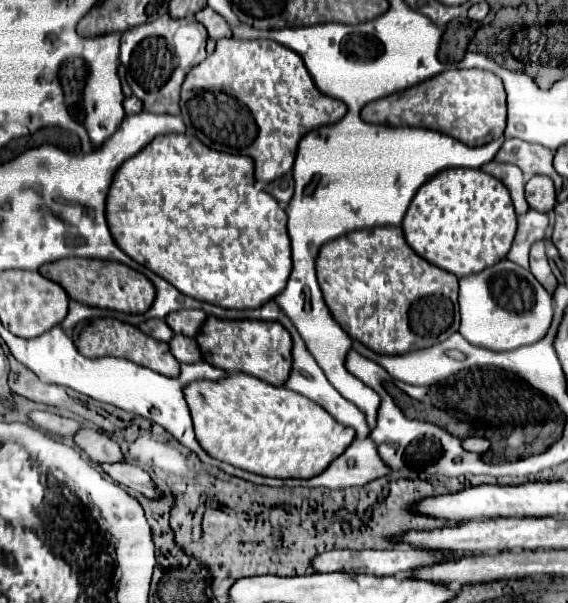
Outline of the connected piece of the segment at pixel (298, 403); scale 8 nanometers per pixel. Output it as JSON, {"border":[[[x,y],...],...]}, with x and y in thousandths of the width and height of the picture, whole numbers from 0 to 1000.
{"border":[[[410,619],[382,632],[340,632],[322,655],[354,741],[375,761],[467,791],[555,791],[625,728],[621,711],[593,701],[558,668],[435,619]]]}

